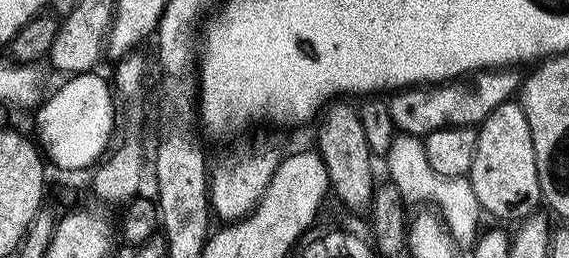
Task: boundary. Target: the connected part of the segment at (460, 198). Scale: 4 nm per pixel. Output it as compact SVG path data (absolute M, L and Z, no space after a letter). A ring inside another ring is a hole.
M419 141L392 142L386 154L385 161L391 164L389 179L397 187L397 191L403 196L404 202L428 201L437 210L446 229L455 239L460 237L474 238L480 232L479 217L481 210L479 200L473 191L470 180L467 177L446 177L437 175L433 167L425 159L425 147Z

